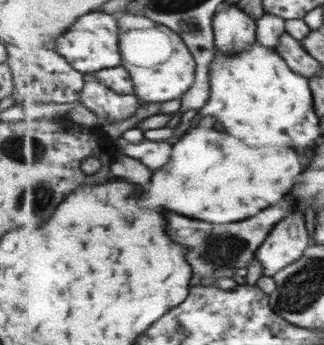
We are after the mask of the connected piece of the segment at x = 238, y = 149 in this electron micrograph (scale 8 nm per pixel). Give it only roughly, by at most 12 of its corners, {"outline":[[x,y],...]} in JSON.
{"outline":[[201,125],[155,173],[145,207],[209,223],[279,205],[303,171]]}

